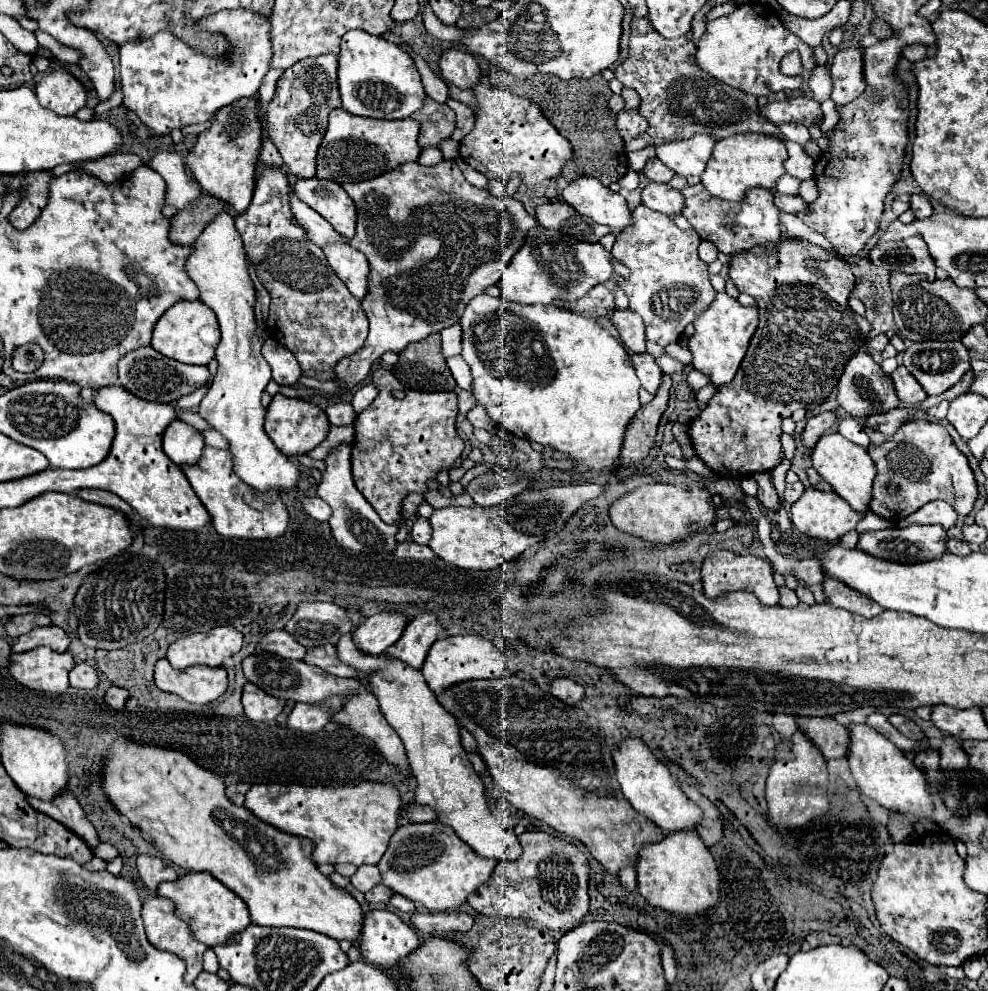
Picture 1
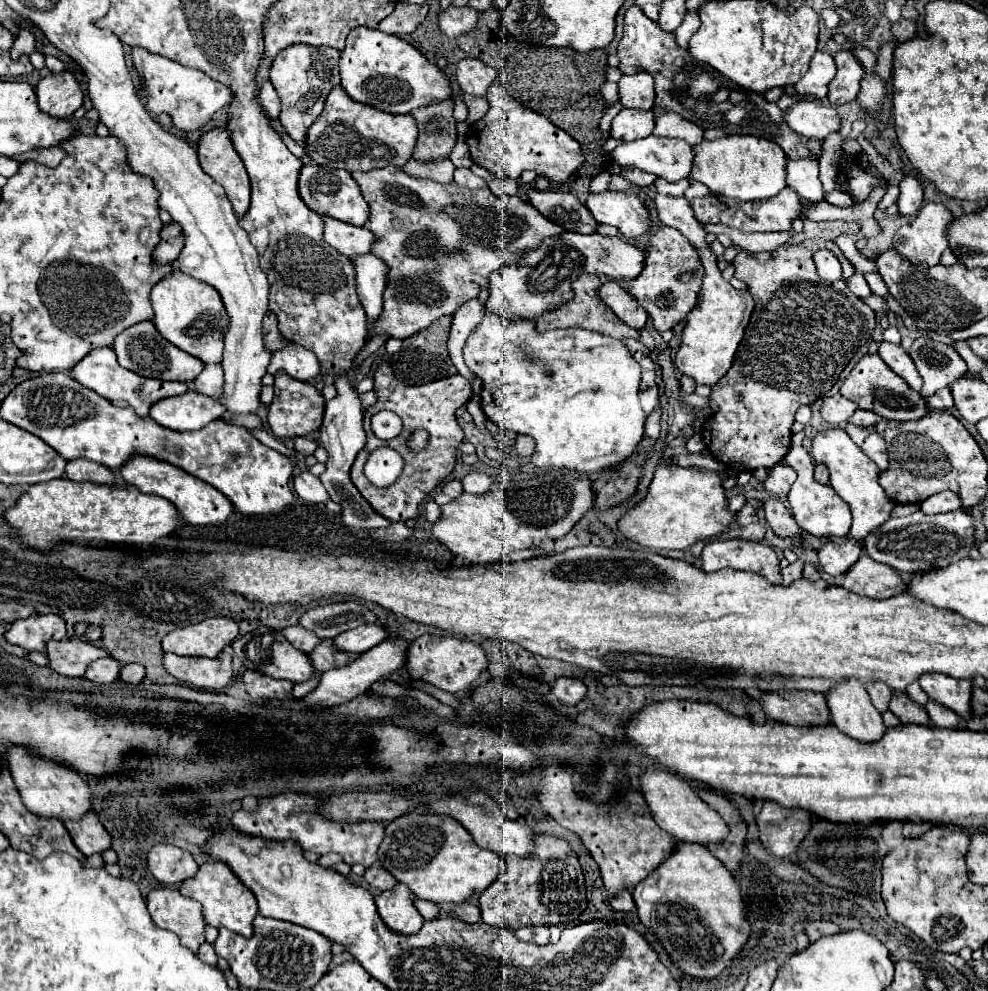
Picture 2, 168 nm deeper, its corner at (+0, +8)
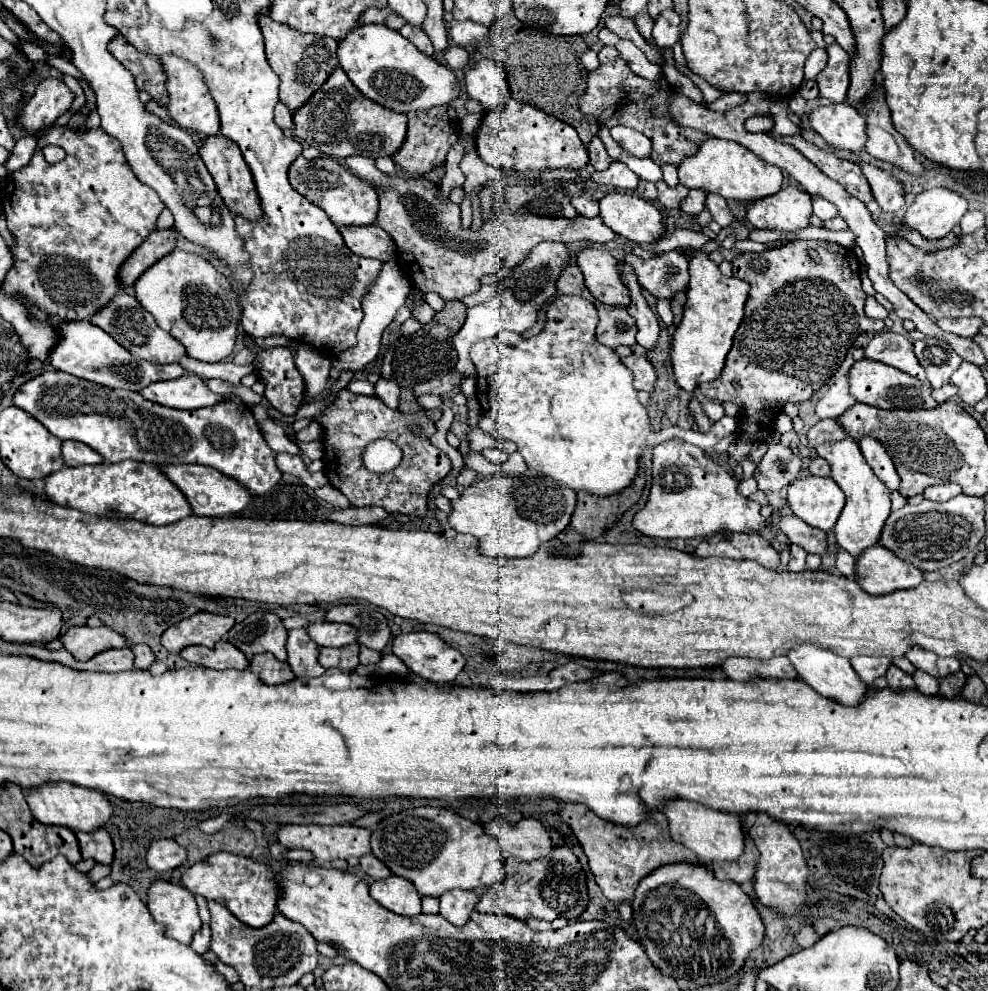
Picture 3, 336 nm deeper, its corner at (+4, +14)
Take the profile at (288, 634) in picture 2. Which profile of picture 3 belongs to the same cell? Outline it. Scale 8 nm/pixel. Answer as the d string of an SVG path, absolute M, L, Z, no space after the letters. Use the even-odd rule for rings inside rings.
M304 628L288 632L288 664L296 678L318 678L326 668L318 662L318 644L308 636Z

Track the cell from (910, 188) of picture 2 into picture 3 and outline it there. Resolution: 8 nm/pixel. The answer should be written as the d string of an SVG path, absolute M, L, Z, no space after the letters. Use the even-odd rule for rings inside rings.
M859 164L872 186L872 194L884 214L894 214L904 206L904 186L896 182L888 172L872 166L872 164Z

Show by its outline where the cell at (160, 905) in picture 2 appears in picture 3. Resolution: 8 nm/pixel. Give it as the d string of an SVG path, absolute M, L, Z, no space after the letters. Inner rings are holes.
M156 880L148 888L148 910L164 926L166 936L182 944L190 944L194 932L202 926L194 896L184 886L166 880Z

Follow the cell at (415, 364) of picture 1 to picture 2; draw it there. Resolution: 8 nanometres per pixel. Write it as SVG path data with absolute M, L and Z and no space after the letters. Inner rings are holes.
M442 316L432 326L428 326L426 330L414 334L414 336L410 336L402 342L400 352L396 352L390 358L394 374L398 376L400 382L414 386L414 384L426 384L426 382L432 382L432 380L440 380L440 378L448 378L448 376L458 374L450 356L448 356L448 350L446 350L450 322L452 322L450 316Z

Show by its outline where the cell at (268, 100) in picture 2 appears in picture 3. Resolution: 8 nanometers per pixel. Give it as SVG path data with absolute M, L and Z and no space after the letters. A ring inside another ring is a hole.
M280 102L280 104L276 104L276 110L274 110L274 114L276 114L276 124L282 128L282 130L290 130L294 124L292 124L292 112Z

